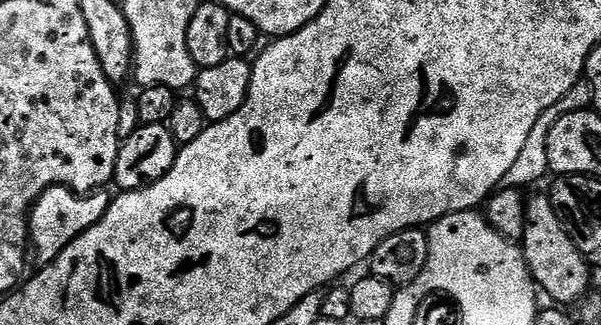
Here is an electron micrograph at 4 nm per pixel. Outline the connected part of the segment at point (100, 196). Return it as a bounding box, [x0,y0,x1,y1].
[29,185,111,267]

